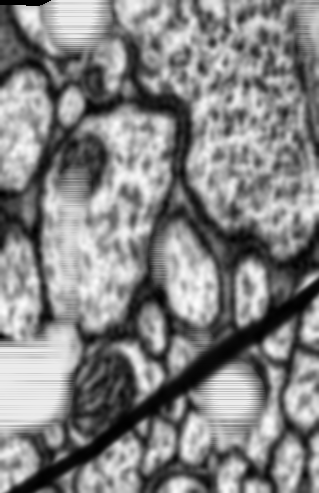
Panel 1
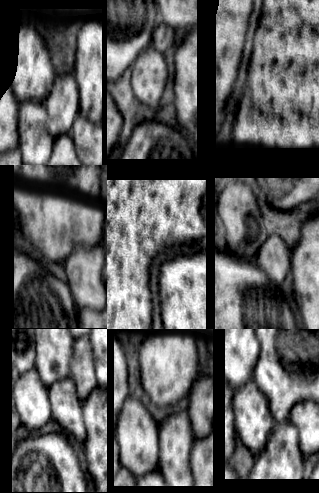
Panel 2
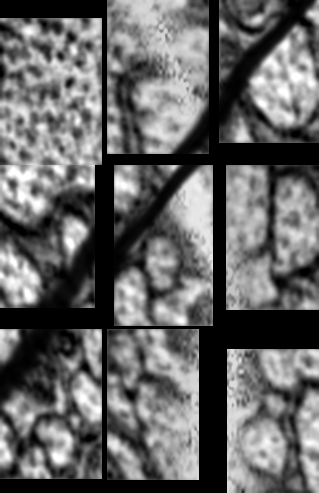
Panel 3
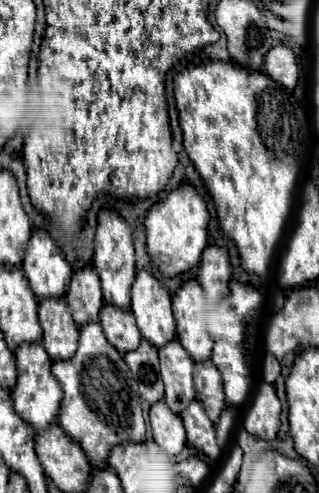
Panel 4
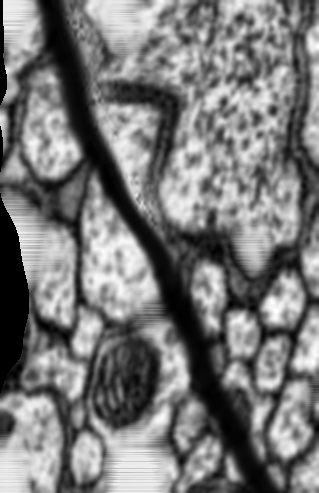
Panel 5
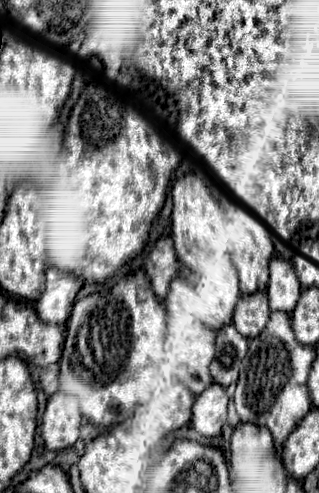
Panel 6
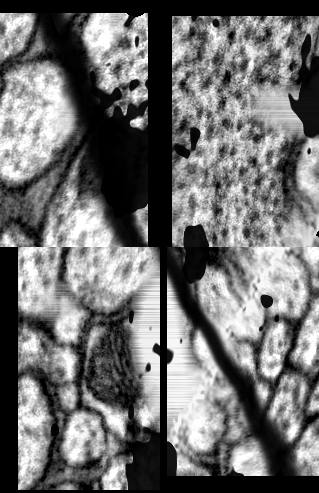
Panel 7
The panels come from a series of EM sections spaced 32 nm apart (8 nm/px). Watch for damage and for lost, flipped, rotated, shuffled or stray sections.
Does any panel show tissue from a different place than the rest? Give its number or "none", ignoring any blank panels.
none

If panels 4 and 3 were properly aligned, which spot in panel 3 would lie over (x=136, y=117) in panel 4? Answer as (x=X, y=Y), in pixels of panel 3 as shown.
(x=91, y=153)

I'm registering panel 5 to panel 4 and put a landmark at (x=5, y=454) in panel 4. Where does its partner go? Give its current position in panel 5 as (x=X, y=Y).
(x=318, y=489)

